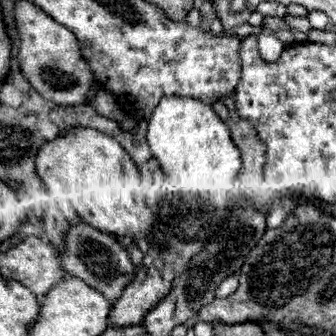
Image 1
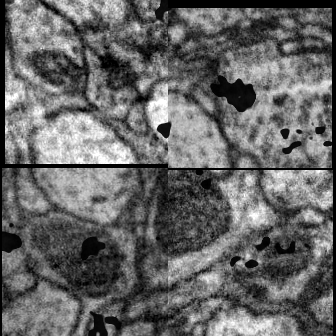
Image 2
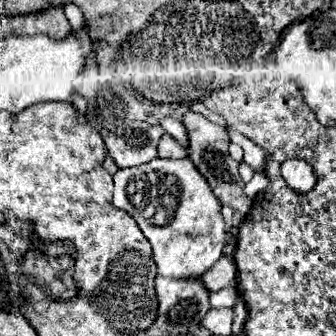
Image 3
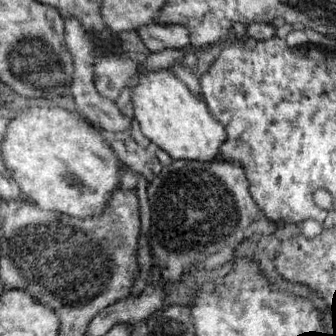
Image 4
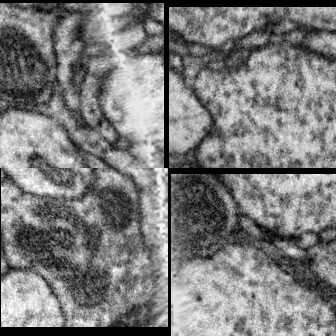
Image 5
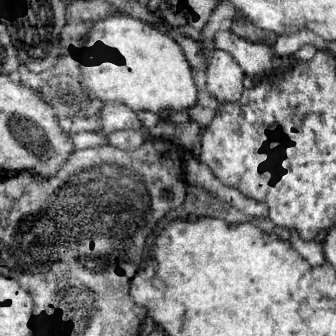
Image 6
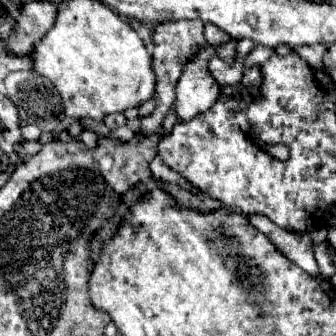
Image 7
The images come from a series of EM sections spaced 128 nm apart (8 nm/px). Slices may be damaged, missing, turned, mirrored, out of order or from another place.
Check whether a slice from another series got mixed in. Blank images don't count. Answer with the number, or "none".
3

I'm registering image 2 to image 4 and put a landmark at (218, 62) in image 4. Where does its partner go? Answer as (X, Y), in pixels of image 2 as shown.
(212, 70)

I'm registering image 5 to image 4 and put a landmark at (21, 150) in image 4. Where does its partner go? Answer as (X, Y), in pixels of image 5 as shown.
(20, 156)

